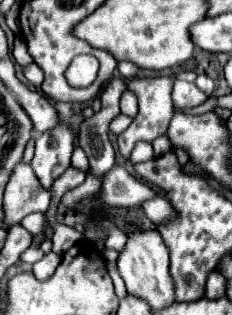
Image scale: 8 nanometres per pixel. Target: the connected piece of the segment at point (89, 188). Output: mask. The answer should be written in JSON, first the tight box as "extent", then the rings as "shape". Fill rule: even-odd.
{"extent":[63,170,101,206],"shape":[[[87,170],[87,178],[85,178],[85,182],[83,182],[77,190],[73,190],[69,196],[65,196],[63,204],[73,206],[73,204],[77,204],[79,200],[83,200],[83,198],[93,196],[95,192],[99,192],[99,188],[101,188],[101,180],[99,180],[97,176],[93,176],[93,174]]]}

